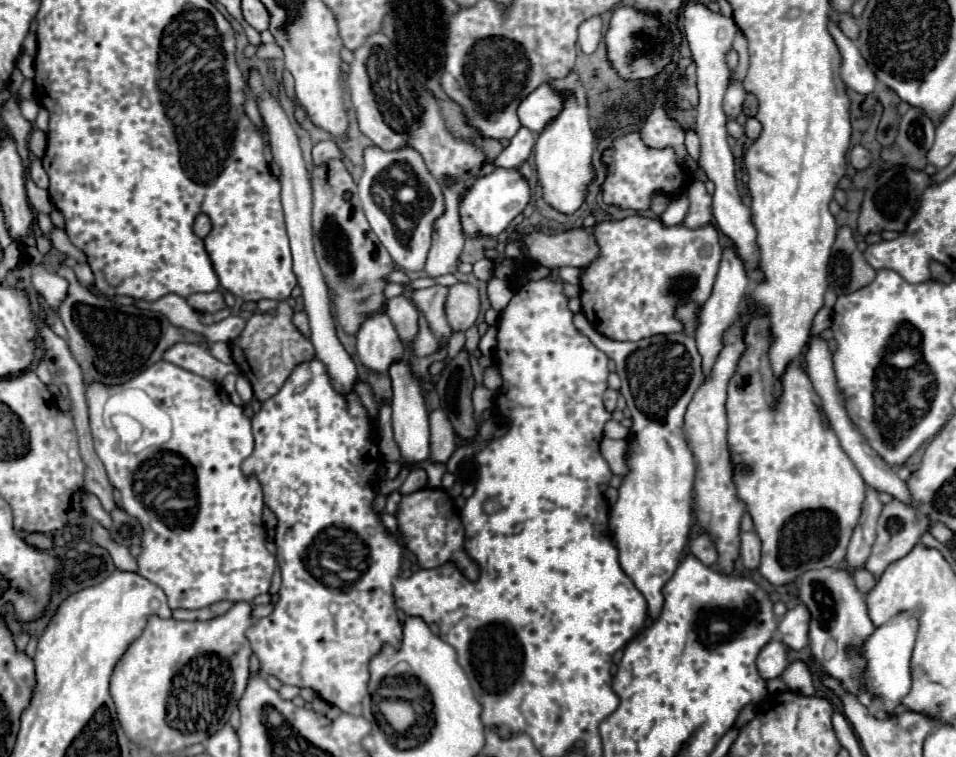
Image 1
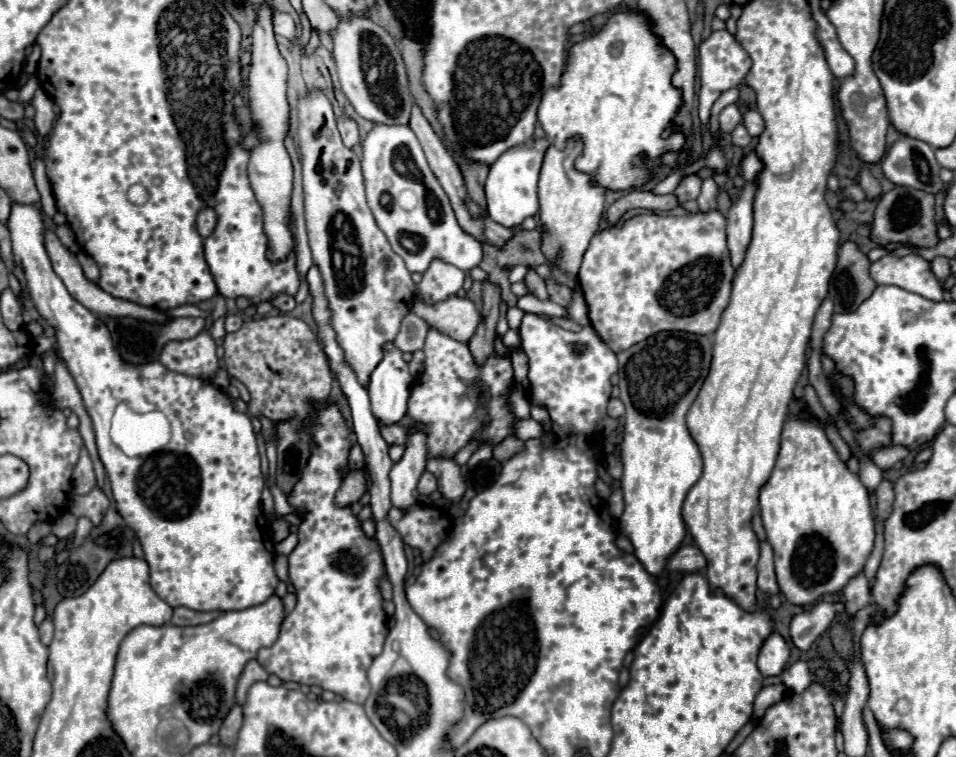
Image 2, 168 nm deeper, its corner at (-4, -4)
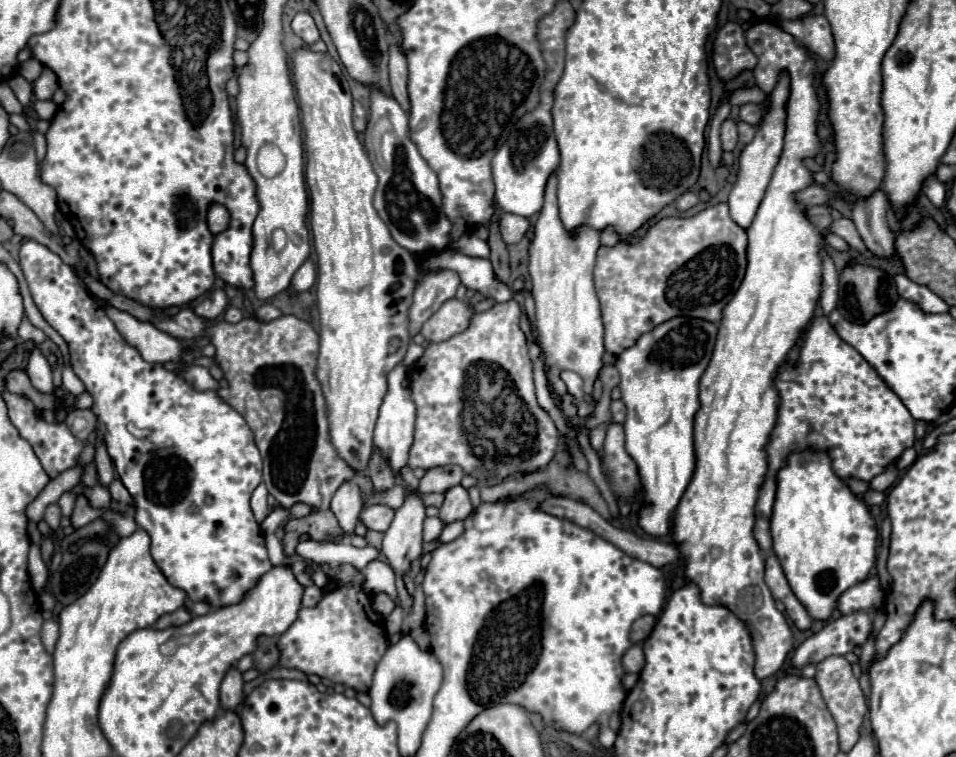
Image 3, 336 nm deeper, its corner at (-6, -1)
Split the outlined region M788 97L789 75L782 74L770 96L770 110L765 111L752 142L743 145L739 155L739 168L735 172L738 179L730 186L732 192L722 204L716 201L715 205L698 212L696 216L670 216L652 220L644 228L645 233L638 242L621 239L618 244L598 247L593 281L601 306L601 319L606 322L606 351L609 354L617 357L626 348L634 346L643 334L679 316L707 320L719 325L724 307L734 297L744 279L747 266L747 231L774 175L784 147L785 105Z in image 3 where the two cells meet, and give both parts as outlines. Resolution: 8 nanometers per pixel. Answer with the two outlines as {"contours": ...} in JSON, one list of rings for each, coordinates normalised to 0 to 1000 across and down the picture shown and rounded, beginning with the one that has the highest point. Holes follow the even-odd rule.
{"contours":[[[[818,98],[814,112],[810,115],[805,127],[805,145],[800,147],[797,162],[792,166],[791,178],[789,178],[787,188],[777,192],[776,201],[773,205],[773,222],[769,227],[772,236],[764,246],[764,250],[766,250],[764,259],[758,262],[758,267],[763,272],[764,287],[779,305],[782,305],[787,296],[787,291],[793,279],[793,272],[803,248],[803,243],[805,243],[808,231],[810,231],[811,219],[814,217],[820,194],[821,139],[824,128],[825,99]]],[[[748,267],[728,285],[701,285],[678,293],[667,320],[650,316],[646,322],[626,326],[620,371],[629,404],[629,421],[634,425],[634,464],[645,472],[677,439],[710,417],[740,423],[752,429],[757,406],[770,388],[778,369],[781,305],[764,287],[762,268]]]]}

